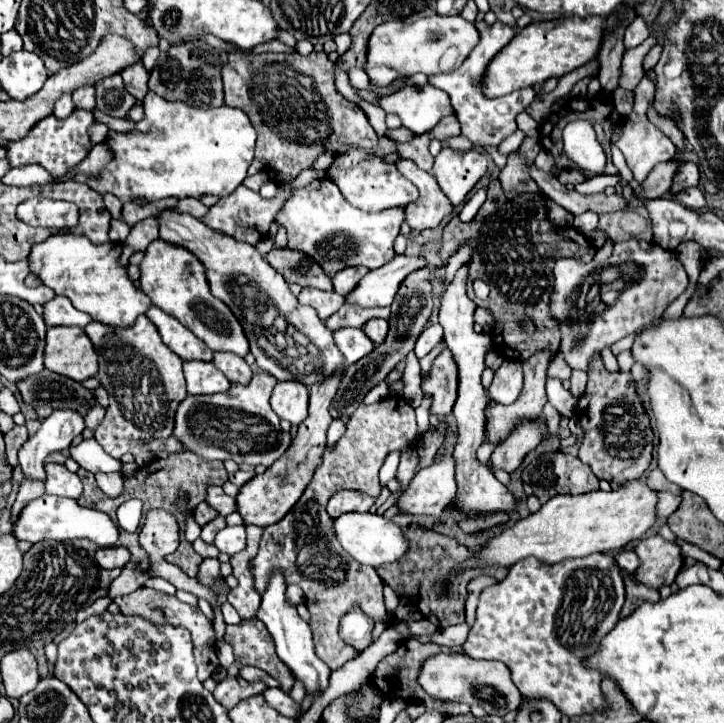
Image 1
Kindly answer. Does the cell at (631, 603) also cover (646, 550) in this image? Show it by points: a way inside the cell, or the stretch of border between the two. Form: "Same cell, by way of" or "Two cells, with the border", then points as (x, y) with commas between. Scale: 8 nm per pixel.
Two cells, with the border (632, 575), (633, 580), (635, 580), (637, 584), (642, 584), (646, 587), (658, 590)

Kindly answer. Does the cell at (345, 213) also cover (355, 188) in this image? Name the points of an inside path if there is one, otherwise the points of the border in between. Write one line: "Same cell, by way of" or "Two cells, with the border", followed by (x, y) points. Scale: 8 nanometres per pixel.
Two cells, with the border (327, 176), (338, 185), (344, 199), (350, 205), (356, 207), (356, 209), (361, 209), (368, 213), (377, 213), (392, 207), (405, 208)

